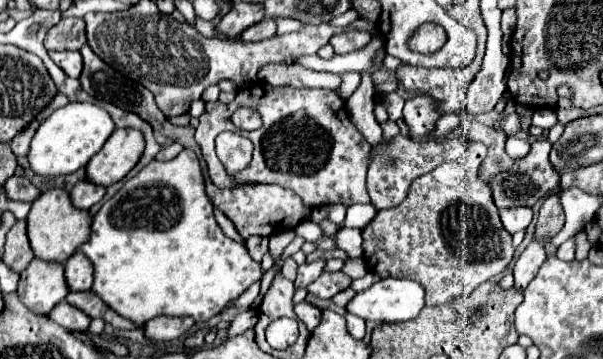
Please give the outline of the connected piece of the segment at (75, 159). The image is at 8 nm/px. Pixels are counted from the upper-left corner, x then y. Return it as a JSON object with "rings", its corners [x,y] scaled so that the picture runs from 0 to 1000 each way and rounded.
{"rings":[[[113,287],[103,304],[93,304],[80,331],[66,343],[60,359],[50,421],[46,421],[46,454],[50,471],[66,493],[100,493],[116,487],[139,465],[153,432],[159,432],[176,387],[186,376],[189,343],[182,320],[153,287]]]}

